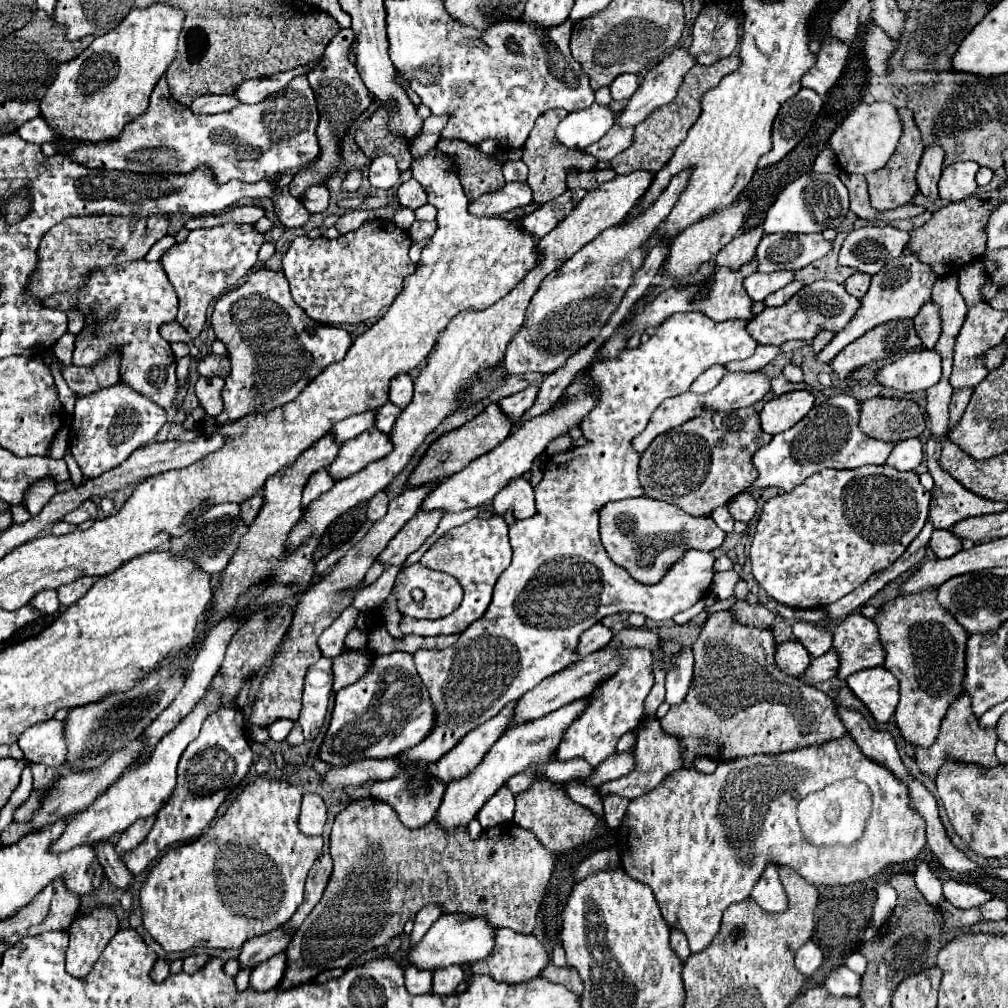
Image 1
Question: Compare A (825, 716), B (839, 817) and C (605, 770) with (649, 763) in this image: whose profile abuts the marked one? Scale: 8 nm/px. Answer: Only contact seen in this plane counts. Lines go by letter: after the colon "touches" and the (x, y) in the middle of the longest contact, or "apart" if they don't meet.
A: touches (674, 735)
B: touches (658, 784)
C: touches (622, 775)

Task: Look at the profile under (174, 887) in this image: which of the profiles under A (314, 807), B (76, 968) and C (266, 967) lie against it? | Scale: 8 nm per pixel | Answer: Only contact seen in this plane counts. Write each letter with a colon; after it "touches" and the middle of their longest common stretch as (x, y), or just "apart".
A: touches (298, 821)
B: apart
C: apart

